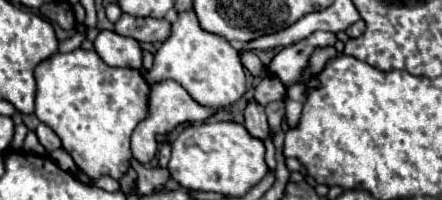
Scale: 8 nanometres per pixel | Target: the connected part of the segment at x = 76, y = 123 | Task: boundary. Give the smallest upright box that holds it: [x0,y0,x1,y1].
[35,49,149,179]

